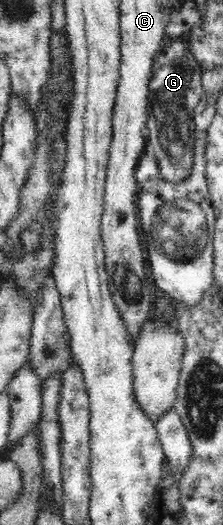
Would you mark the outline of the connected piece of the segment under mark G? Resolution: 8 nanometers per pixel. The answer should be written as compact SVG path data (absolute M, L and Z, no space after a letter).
M189 32L175 39L164 36L152 62L152 76L148 86L147 127L148 144L158 161L158 176L172 184L184 182L194 166L196 129L193 114L204 95L201 81L203 72L189 48Z

